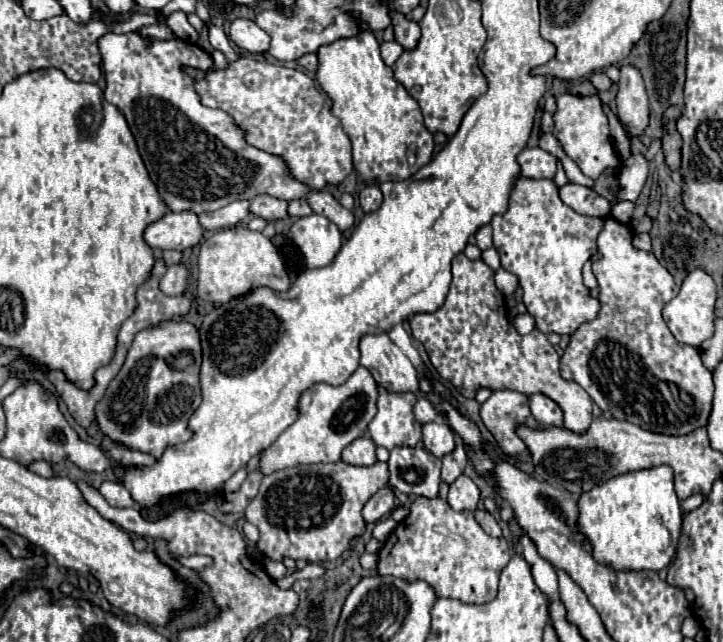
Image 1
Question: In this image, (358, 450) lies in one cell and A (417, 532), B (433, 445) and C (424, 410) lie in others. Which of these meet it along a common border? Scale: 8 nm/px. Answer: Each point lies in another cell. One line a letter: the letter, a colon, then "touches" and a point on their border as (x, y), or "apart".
A: apart
B: apart
C: apart

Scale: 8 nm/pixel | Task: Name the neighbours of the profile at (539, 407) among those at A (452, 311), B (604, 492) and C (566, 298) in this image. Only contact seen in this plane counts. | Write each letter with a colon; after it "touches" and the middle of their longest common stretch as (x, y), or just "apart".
A: touches (553, 401)
B: apart
C: apart

